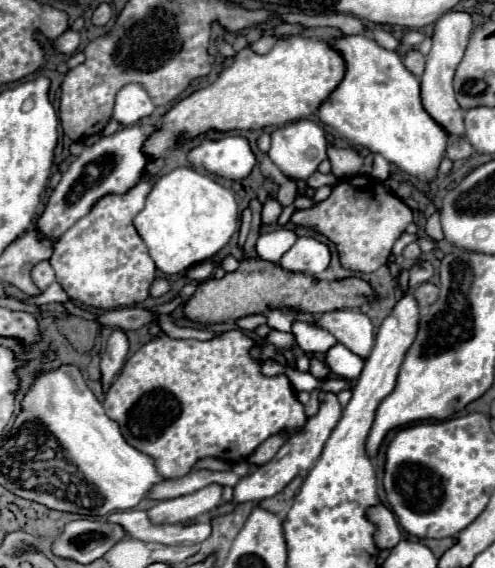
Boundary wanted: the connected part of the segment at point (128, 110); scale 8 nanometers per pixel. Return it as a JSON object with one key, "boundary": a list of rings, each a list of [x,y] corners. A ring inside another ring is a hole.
{"boundary":[[[129,83],[117,93],[113,119],[117,119],[121,125],[133,125],[139,119],[151,115],[153,109],[155,105],[147,95],[147,91],[137,83]]]}

